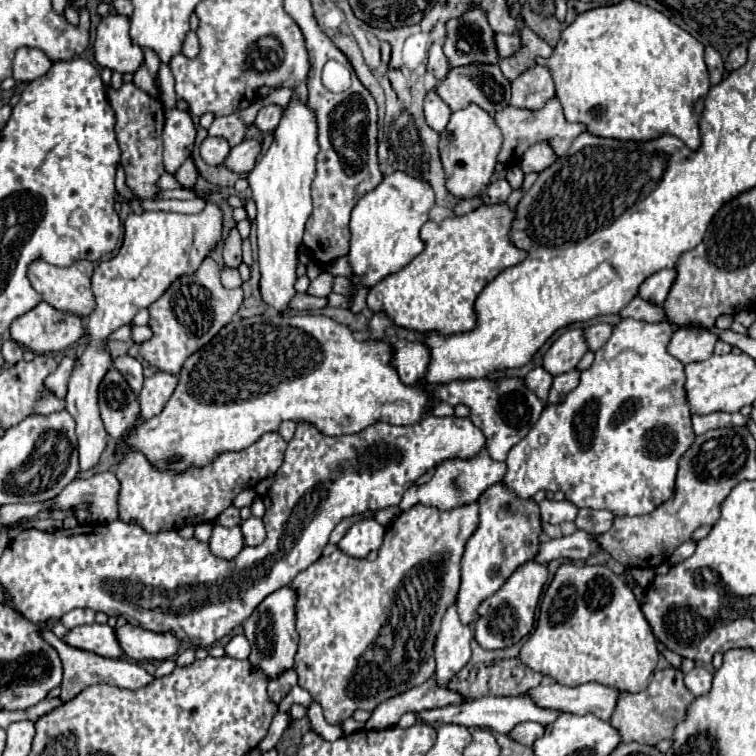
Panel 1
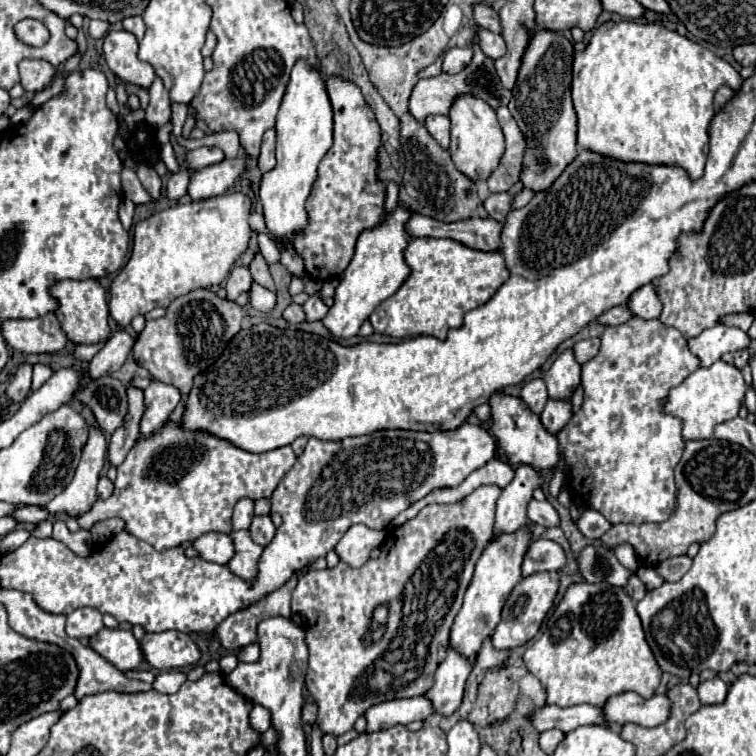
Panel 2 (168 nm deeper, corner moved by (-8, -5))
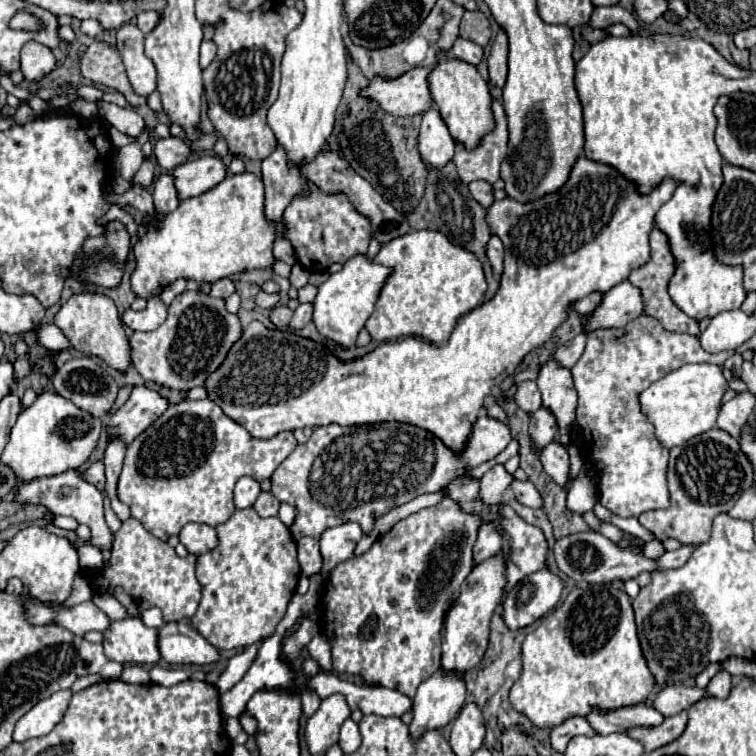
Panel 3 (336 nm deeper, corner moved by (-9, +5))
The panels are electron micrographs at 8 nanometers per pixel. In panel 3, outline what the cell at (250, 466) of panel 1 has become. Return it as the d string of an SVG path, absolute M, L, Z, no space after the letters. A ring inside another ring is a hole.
M181 401L169 405L169 409L127 447L117 483L117 497L131 509L131 515L161 541L177 535L191 521L217 527L225 523L236 509L233 501L235 483L245 475L259 483L269 479L295 447L297 441L291 431L283 431L267 441L255 439L239 423L229 419L213 401Z

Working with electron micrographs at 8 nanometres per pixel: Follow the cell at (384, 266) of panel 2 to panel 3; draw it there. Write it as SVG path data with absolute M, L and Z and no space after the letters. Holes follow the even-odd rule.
M365 253L349 257L349 261L343 265L343 269L339 273L331 275L319 287L319 293L313 301L313 305L315 305L313 321L317 325L317 331L321 335L325 335L327 339L331 339L333 343L339 343L343 347L355 345L357 333L365 325L369 315L373 313L375 301L389 275L391 275L391 269L387 269L385 265L375 265L373 257L367 257Z

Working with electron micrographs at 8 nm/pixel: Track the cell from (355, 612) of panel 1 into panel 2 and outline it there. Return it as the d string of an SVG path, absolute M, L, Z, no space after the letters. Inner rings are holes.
M484 485L478 487L476 491L472 491L468 497L464 497L458 503L452 505L426 505L414 519L410 519L408 523L404 523L402 527L396 527L388 533L388 539L382 547L382 555L378 559L368 559L362 567L354 569L354 567L346 567L346 563L338 563L334 569L324 569L324 571L310 571L306 575L300 575L298 585L292 593L292 611L300 611L304 615L304 631L306 631L306 643L310 647L310 661L308 661L308 675L306 675L306 687L312 693L316 705L318 705L318 719L316 725L320 727L322 735L342 735L346 731L350 731L354 727L354 721L362 715L362 711L366 711L368 707L382 703L382 701L390 701L390 699L398 699L398 697L418 697L424 695L430 689L432 677L436 667L440 665L440 661L444 661L446 657L446 649L448 649L448 635L450 635L450 627L452 621L456 617L456 613L462 607L462 597L472 581L474 575L474 565L478 561L478 557L482 555L484 547L490 543L490 531L494 529L494 507L496 501L500 497L502 489L498 485ZM376 607L386 607L388 609L388 617L386 623L374 623L374 609Z

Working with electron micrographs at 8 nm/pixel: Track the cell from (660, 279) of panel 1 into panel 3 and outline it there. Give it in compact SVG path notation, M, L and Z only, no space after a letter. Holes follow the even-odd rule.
M629 281L615 285L603 295L603 303L587 317L587 331L599 327L625 327L631 319L643 313L643 293Z

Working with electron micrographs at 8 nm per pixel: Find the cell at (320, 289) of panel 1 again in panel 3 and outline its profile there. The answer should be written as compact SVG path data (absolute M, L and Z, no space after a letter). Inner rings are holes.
M301 303L301 305L295 309L295 315L293 315L289 327L301 329L301 327L305 327L311 319L313 319L313 303Z

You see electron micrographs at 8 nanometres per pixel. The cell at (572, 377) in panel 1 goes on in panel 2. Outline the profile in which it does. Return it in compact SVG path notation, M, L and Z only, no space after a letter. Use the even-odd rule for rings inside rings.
M550 399L540 415L540 421L550 435L556 435L570 421L570 417L572 417L570 403L558 403Z

